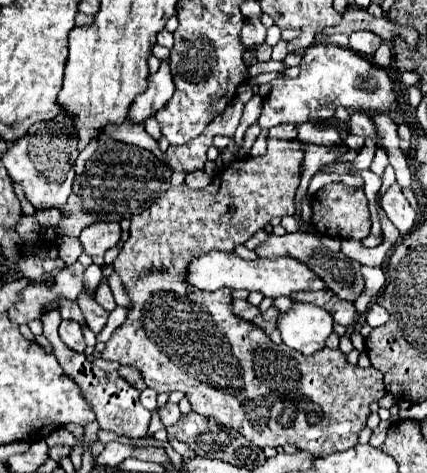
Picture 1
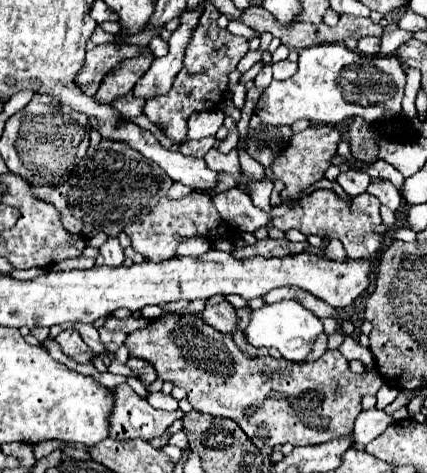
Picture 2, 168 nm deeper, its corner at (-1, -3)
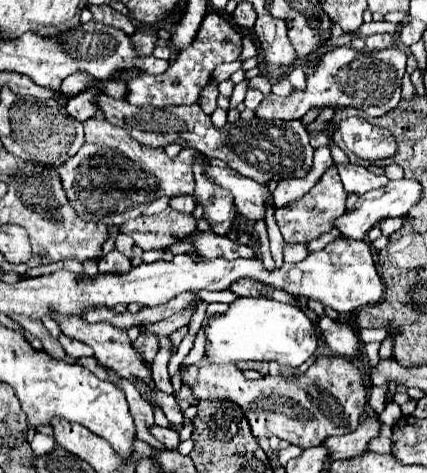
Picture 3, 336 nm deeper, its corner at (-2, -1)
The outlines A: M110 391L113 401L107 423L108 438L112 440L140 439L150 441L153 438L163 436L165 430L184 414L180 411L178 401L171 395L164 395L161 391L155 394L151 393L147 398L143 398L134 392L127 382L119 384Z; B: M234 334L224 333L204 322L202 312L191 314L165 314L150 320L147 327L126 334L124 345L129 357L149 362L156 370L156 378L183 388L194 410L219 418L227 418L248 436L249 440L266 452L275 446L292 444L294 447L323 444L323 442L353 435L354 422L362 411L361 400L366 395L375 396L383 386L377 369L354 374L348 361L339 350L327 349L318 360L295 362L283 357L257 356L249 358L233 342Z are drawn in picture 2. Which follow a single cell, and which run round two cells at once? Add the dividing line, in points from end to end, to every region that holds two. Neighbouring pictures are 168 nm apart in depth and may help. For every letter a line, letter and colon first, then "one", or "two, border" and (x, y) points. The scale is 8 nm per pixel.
A: two, border (147, 398), (155, 408), (179, 411)
B: one

